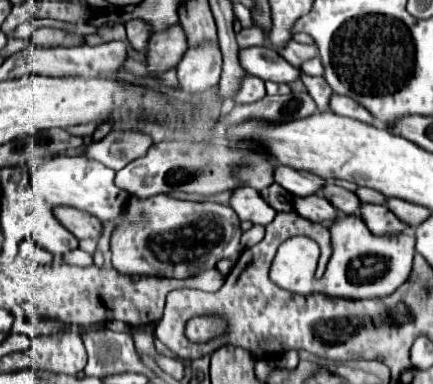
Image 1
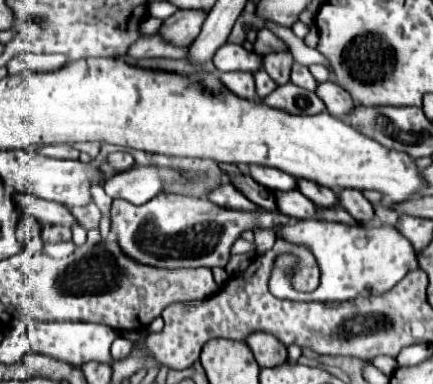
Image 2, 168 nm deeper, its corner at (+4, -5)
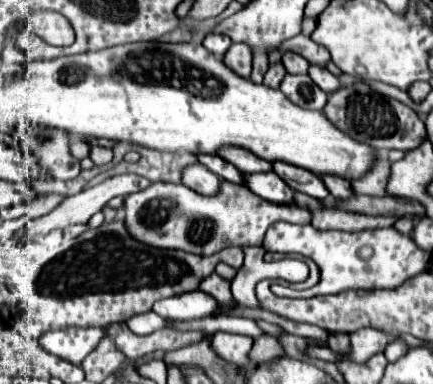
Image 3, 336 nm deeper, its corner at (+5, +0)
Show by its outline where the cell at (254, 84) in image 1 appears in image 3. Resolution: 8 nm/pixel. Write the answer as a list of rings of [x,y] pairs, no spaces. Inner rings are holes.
[[[233,43],[229,47],[229,51],[223,57],[223,63],[233,69],[237,75],[241,77],[249,77],[251,75],[251,49],[243,43]]]

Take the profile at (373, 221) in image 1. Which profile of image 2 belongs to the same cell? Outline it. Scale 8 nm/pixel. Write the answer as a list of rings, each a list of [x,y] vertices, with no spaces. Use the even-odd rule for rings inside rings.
[[[342,190],[340,192],[340,204],[348,214],[362,224],[372,224],[374,222],[374,210],[372,204],[362,196],[360,190]]]

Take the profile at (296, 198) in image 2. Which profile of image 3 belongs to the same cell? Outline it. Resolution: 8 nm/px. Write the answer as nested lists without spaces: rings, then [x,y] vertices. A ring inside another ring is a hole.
[[[273,171],[245,175],[245,187],[259,195],[261,199],[273,203],[293,203],[293,189],[289,189],[285,181],[281,181]]]

